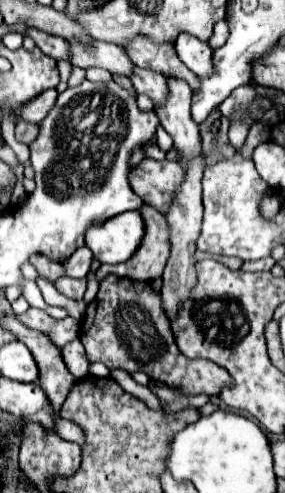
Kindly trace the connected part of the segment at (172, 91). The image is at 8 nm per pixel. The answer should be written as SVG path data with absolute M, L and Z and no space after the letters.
M170 77L166 81L168 81L168 97L154 111L160 119L160 125L166 129L166 133L174 137L174 147L182 155L180 163L186 163L188 159L200 155L202 151L198 125L190 117L192 89L184 79Z

